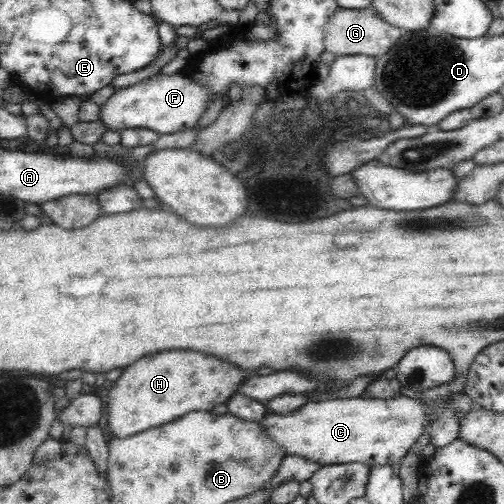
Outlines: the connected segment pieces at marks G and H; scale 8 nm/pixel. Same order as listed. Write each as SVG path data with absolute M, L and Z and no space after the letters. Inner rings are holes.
M372 5L358 10L339 8L326 25L325 50L332 52L336 57L366 55L378 59L396 44L403 33L403 29L388 24L378 15Z
M170 350L146 356L128 366L108 392L102 422L104 430L111 437L125 439L172 422L188 412L213 411L216 405L225 404L232 394L237 393L244 376L248 376L248 372L198 352Z

